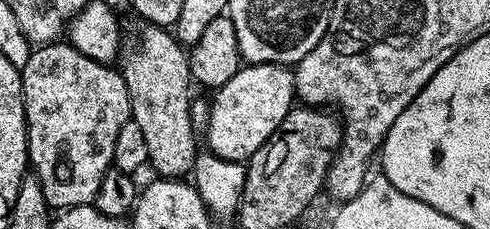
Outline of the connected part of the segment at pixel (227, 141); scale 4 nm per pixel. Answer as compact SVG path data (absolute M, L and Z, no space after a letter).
M244 64L239 72L230 76L226 84L211 95L208 108L207 149L217 154L222 160L234 160L247 163L258 148L262 148L264 141L275 132L294 105L296 98L296 75L289 67L278 64Z

